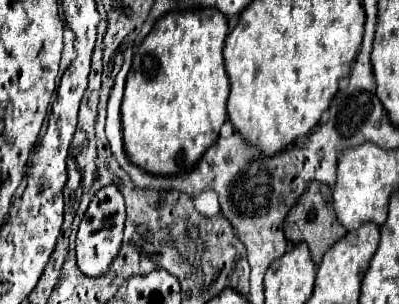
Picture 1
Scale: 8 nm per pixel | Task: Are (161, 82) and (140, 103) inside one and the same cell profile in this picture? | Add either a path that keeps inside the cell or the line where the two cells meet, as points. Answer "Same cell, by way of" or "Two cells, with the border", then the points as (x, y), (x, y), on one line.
Same cell, by way of (147, 89)

